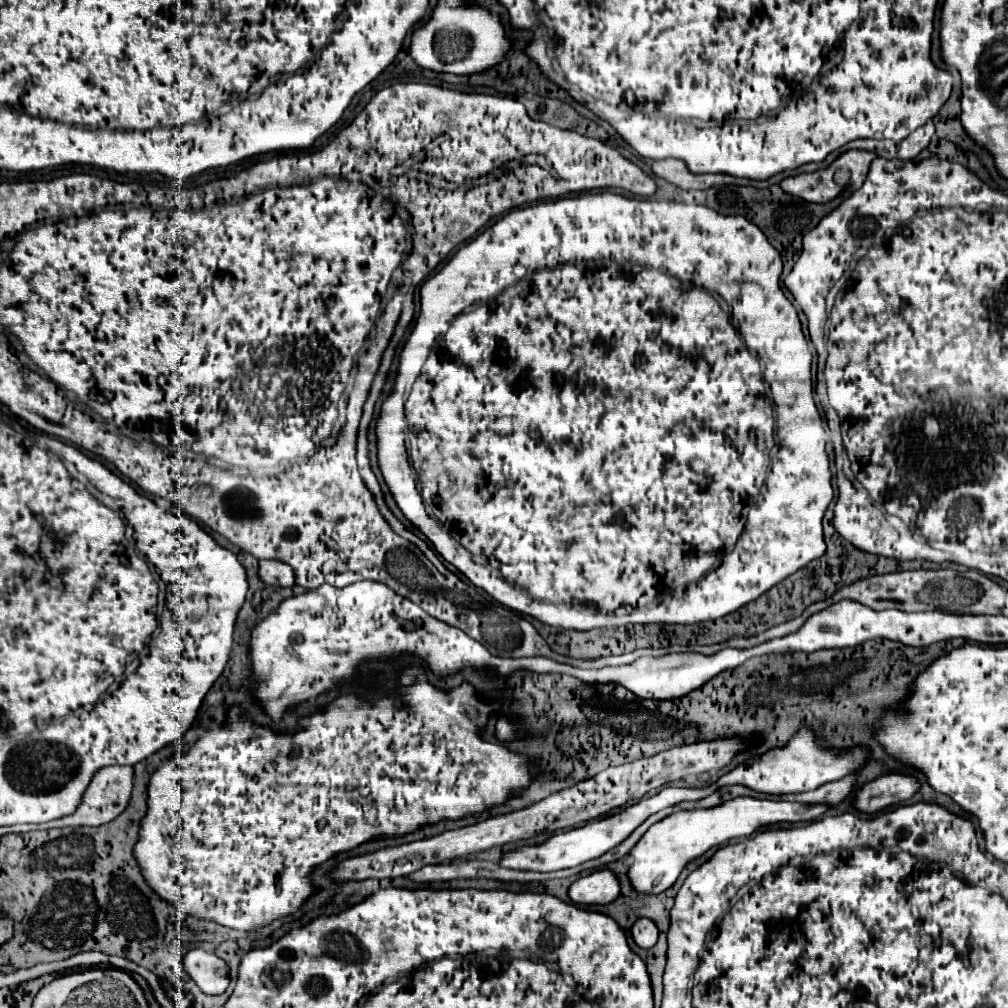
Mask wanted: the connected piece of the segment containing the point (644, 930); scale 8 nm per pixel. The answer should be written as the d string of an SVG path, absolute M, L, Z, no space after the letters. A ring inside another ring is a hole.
M640 918L632 926L632 938L634 938L636 946L648 950L648 948L652 948L656 944L658 930L656 930L656 926L652 926L652 922L648 922L648 918L646 920Z

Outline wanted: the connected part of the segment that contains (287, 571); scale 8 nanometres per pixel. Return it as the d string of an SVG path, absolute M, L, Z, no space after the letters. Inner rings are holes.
M260 560L260 578L266 584L292 588L296 584L296 576L292 566L280 562L280 560Z

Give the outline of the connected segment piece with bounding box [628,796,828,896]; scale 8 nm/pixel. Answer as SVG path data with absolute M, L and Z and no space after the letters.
M742 796L708 810L676 812L650 826L640 842L630 850L630 856L634 858L628 868L630 886L640 894L662 894L678 880L680 872L690 860L702 856L712 846L722 846L732 838L748 838L762 826L774 826L784 822L812 822L818 820L826 810L828 806L804 806L798 802L772 802Z

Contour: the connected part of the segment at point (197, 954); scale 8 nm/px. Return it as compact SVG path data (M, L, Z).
M190 950L184 958L184 966L192 980L206 994L224 994L230 984L228 964L212 952Z

